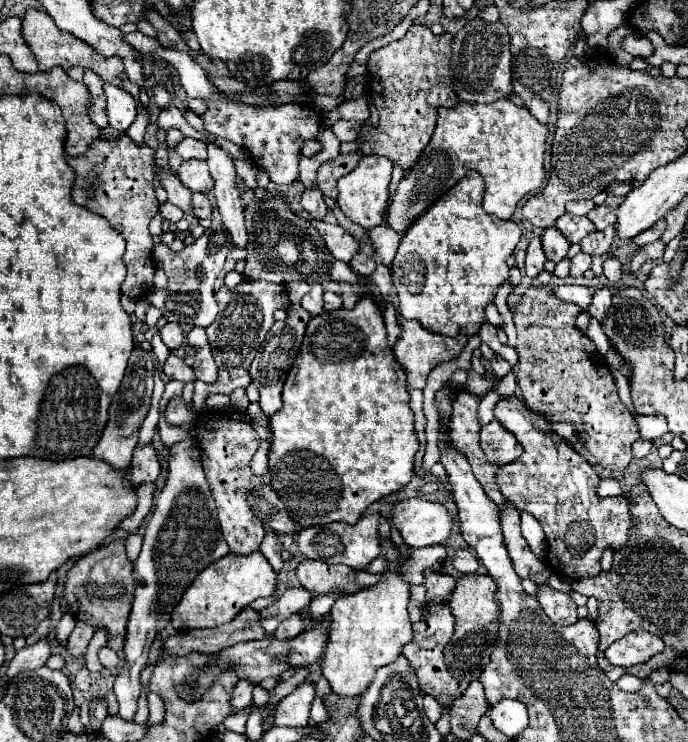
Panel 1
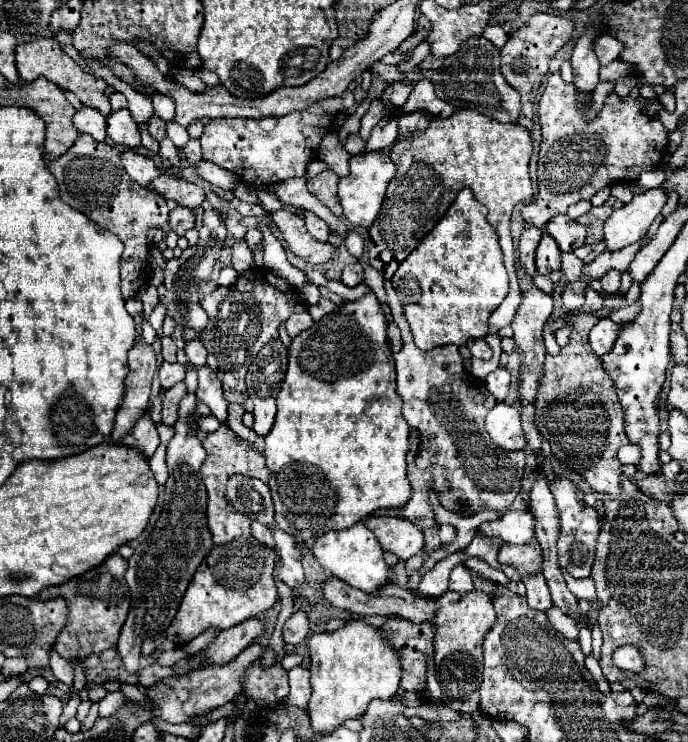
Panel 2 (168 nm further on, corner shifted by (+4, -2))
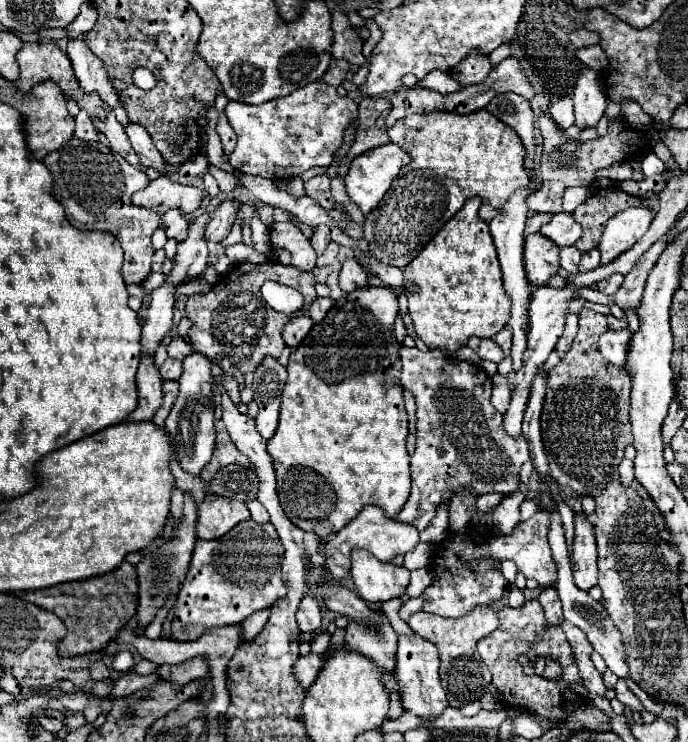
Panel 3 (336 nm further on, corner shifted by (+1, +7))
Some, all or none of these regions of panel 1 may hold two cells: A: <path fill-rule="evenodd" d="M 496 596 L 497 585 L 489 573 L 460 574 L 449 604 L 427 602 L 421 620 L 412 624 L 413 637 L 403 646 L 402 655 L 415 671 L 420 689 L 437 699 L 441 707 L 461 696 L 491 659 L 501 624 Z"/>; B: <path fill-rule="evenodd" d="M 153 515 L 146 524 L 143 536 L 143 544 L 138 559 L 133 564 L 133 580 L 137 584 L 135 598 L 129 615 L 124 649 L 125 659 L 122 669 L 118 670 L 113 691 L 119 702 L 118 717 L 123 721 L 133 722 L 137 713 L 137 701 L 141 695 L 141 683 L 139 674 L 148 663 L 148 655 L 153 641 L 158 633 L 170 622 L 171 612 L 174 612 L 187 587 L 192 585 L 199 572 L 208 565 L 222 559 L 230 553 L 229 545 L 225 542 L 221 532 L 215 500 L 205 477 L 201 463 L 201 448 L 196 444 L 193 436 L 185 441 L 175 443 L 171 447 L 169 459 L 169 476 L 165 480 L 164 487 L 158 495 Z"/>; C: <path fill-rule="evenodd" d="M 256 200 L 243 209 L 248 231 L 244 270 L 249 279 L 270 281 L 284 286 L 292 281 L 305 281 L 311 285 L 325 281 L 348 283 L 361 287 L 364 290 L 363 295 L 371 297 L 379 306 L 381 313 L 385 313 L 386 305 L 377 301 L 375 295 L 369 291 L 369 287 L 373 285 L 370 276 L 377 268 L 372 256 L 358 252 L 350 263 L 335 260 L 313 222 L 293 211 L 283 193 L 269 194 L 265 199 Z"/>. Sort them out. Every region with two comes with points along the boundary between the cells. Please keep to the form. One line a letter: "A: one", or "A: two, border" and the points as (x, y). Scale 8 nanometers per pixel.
A: two, border (448, 604), (454, 619), (454, 628), (449, 641), (443, 649), (444, 660), (462, 690)
B: one
C: two, border (350, 263), (349, 266), (356, 273), (369, 277)

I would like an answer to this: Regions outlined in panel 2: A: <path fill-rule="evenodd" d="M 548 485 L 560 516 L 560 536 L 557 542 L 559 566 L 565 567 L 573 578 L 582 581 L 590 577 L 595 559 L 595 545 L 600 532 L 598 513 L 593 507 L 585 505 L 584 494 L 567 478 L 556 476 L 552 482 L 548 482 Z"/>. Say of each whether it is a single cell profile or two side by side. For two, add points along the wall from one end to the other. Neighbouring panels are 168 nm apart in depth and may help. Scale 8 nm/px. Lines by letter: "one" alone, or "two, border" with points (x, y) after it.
A: one

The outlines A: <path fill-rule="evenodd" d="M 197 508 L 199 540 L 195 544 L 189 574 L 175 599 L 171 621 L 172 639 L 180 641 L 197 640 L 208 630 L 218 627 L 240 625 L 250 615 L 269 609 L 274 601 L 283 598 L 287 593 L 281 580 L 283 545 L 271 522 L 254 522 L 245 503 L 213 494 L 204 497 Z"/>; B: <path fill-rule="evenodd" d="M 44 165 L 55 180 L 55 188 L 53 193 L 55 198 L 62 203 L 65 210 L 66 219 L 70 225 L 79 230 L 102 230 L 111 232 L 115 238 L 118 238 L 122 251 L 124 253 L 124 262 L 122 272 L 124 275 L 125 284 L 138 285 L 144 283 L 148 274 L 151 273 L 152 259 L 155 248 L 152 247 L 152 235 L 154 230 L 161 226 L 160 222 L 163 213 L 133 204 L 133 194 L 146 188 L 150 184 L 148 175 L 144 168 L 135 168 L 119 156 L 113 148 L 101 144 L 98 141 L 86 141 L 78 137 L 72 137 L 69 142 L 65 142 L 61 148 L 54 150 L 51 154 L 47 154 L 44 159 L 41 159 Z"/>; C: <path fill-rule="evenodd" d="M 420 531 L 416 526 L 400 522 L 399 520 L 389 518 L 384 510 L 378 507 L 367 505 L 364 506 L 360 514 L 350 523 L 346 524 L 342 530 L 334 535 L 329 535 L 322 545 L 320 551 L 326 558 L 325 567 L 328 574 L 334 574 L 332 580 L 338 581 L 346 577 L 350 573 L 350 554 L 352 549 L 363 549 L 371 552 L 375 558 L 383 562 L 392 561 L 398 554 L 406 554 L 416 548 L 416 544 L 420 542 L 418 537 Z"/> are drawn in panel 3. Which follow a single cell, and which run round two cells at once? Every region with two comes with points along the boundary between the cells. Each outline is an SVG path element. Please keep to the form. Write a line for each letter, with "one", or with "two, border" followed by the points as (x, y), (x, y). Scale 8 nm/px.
A: two, border (251, 519), (240, 521), (221, 536), (213, 539), (199, 539)
B: one
C: one

